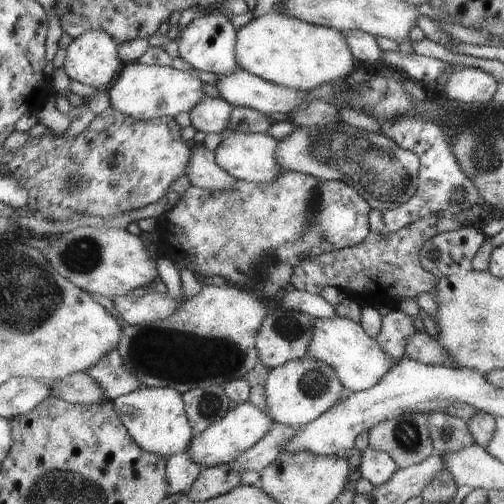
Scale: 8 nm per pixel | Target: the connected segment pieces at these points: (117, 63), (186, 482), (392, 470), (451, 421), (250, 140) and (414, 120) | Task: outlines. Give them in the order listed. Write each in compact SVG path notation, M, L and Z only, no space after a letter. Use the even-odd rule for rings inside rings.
M89 30L69 46L65 63L66 73L73 81L83 82L94 88L109 89L126 66L120 56L120 47L120 42L116 42L116 38L112 34L108 34L104 30Z
M189 450L177 453L168 458L166 477L168 480L168 495L188 493L192 484L203 472L204 466L194 462L189 456Z
M369 446L363 451L360 474L374 487L386 485L398 470L397 463L387 453L373 450Z
M431 411L427 426L435 453L440 455L456 453L475 444L468 422L462 418L452 417L442 411Z
M231 131L213 151L216 164L226 170L230 176L237 180L251 183L272 183L284 172L281 164L277 161L276 152L280 142L268 133L241 133Z
M405 115L398 119L380 121L382 133L396 142L406 151L414 152L420 160L419 188L415 196L404 205L398 205L394 209L386 211L371 210L370 232L380 235L388 235L403 229L408 224L419 221L420 218L438 213L448 217L460 215L471 210L480 200L480 190L475 184L475 180L463 169L453 153L451 144L452 138L444 132L444 129L437 123L427 122L415 115ZM457 186L463 186L467 191L466 200L462 203L450 201L450 195Z

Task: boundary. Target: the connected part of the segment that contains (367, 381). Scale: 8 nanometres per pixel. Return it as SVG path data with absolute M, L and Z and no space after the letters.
M339 318L316 319L313 340L309 343L308 357L335 368L344 387L364 391L375 386L400 360L381 347L379 340L367 334L364 327L352 320Z

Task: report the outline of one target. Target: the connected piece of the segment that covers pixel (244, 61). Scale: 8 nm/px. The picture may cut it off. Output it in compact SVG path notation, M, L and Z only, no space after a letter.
M267 13L244 24L236 32L235 49L238 68L269 82L302 91L326 82L342 81L359 65L342 31L280 13Z

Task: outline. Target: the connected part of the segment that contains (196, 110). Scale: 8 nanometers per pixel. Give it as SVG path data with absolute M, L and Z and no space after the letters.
M204 96L204 100L198 102L189 112L192 125L197 131L225 134L234 107L227 100Z

